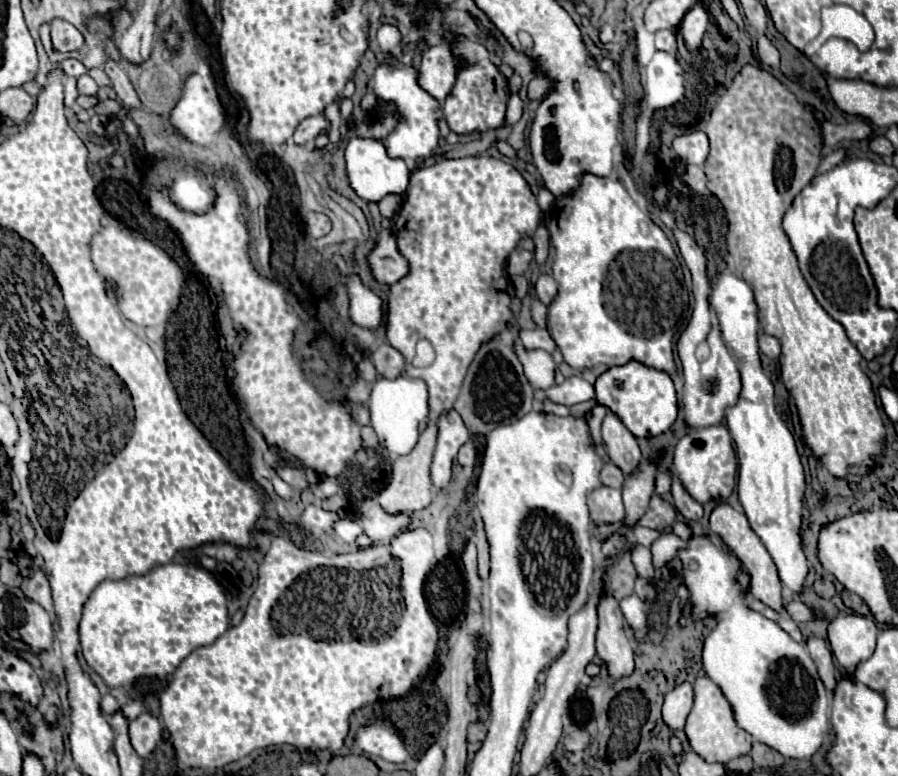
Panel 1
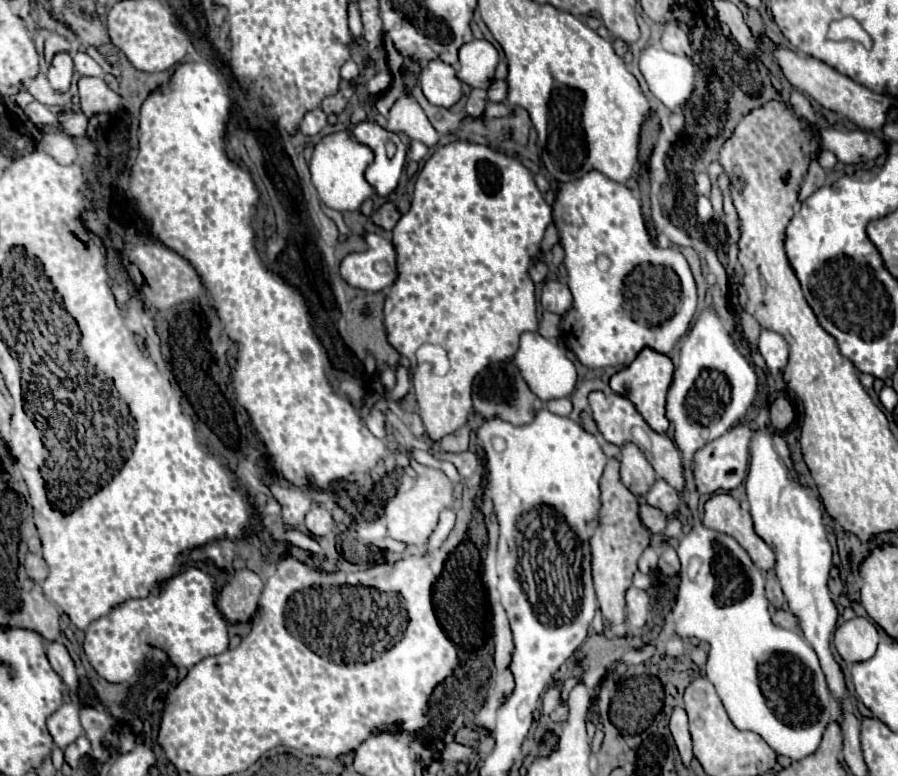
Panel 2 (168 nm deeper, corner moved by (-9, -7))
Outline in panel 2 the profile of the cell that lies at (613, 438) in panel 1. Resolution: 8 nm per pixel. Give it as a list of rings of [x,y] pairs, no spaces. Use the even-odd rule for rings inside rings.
[[[633,443],[621,445],[621,481],[633,495],[647,495],[657,481],[657,473],[649,465],[647,457]]]

